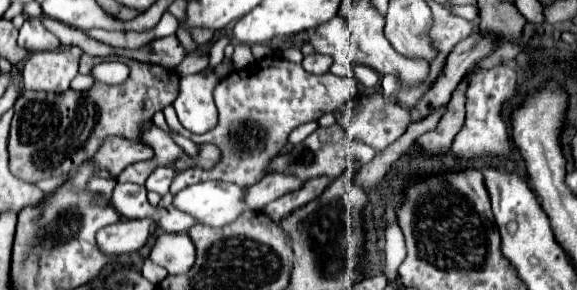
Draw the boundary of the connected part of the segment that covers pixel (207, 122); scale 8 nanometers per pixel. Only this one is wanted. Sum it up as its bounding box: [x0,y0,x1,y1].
[173,68,219,134]

